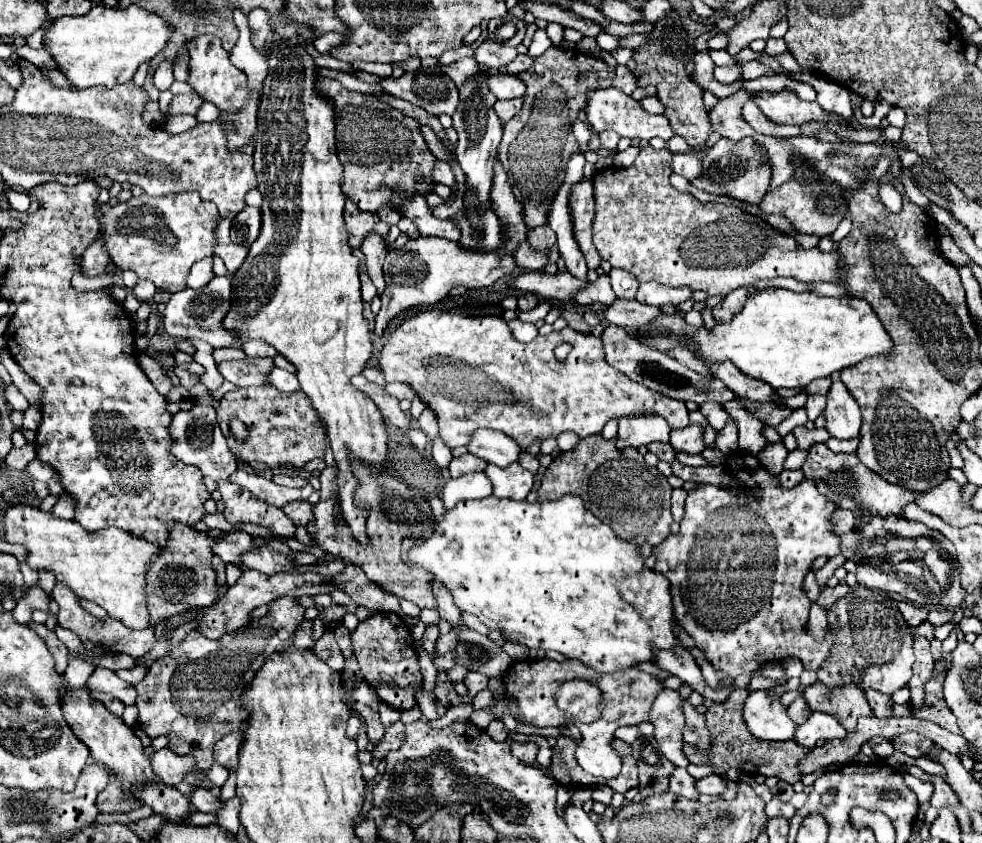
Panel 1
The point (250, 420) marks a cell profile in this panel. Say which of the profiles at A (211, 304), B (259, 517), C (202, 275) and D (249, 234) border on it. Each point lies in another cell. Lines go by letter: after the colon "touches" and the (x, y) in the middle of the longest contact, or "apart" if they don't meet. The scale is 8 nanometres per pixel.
A: apart
B: apart
C: apart
D: apart

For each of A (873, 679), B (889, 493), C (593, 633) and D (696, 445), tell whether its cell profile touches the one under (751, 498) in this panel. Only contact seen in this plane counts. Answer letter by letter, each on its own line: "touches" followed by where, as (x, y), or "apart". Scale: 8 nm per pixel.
A: touches (832, 647)
B: touches (821, 492)
C: touches (670, 592)
D: apart

